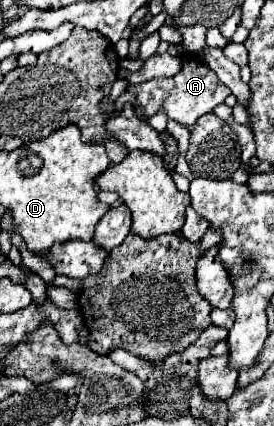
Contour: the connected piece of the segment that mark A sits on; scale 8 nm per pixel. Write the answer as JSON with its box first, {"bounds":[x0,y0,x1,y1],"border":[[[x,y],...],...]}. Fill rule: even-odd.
{"bounds":[127,53,231,133],"border":[[[187,53],[187,55],[181,57],[181,61],[183,61],[183,67],[181,67],[181,71],[177,75],[149,79],[149,81],[139,83],[139,85],[127,85],[127,91],[137,97],[135,111],[143,109],[141,121],[149,121],[151,115],[155,115],[159,109],[163,109],[169,119],[181,123],[191,133],[197,119],[201,115],[205,115],[205,113],[211,113],[219,103],[224,103],[225,97],[231,91],[229,91],[229,87],[225,87],[217,79],[217,75],[201,59],[197,59],[197,55]]]}

